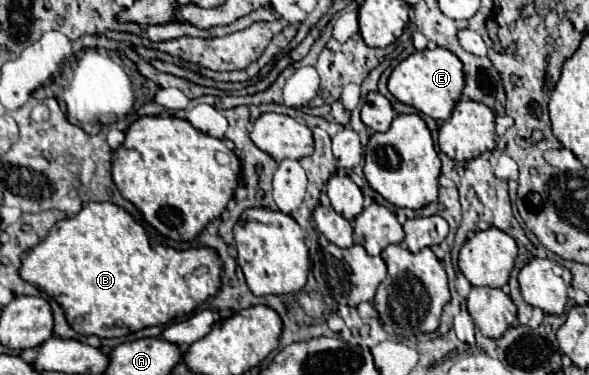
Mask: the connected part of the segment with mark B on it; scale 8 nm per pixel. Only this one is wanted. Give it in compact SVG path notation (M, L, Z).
M87 201L73 217L57 221L49 235L37 243L25 257L21 257L21 279L37 285L43 293L53 297L65 311L67 323L81 335L97 337L125 337L139 329L165 326L173 319L191 315L207 297L217 295L221 287L221 261L213 249L175 251L153 243L145 229L121 207L113 203Z

